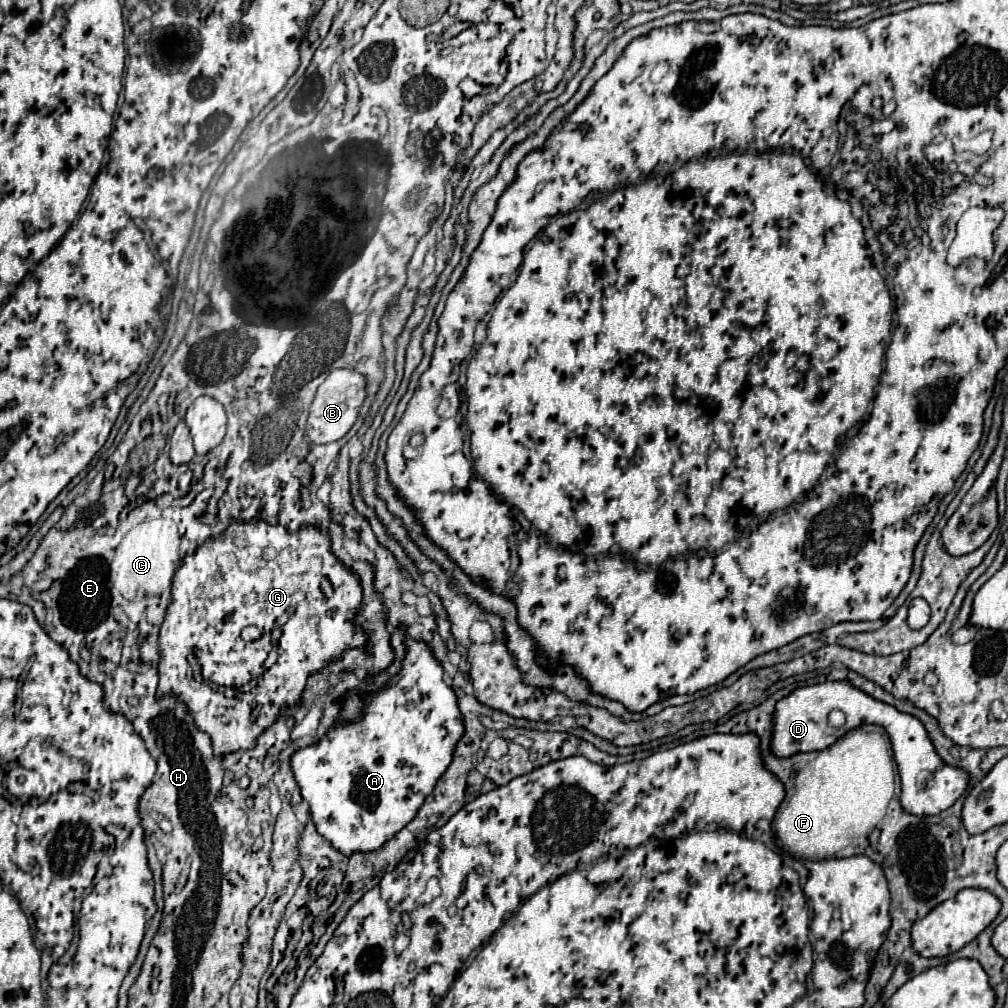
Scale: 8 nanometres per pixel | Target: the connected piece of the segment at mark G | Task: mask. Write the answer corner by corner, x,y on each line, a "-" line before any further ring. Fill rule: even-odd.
232,522
224,532
224,540
206,540
192,556
184,558
174,576
172,602
160,628
162,658
158,696
174,692
186,702
188,710
194,714
196,726
212,736
214,754
252,748
256,736
276,720
280,708
300,700
308,674
322,670
326,662
336,660
346,648
366,644
362,630
348,622
360,602
362,590
358,580
334,554
330,554
330,540
324,532
306,526
300,532
290,534
282,526
270,526
266,522
-
276,624
280,624
282,630
282,636
278,638
278,660
272,668
264,670
264,660
272,648
270,634
-
248,626
262,630
262,636
246,642
242,630
-
248,682
254,682
256,686
254,690
244,692
242,688

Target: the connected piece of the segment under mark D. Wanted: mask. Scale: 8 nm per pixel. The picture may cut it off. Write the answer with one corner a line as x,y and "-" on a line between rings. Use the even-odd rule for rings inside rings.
822,682
812,684
804,688
796,688
786,698
778,700
774,712
772,712
772,740
770,750
778,758
788,758
798,752
812,752
822,750
834,744
840,736
844,736
848,730
858,728
860,724
878,724
882,726
892,742
894,748
894,760
898,764
900,780
902,780
902,794
900,804
906,812
916,816
932,816
940,814
942,810
950,808
958,796
966,790
966,772
960,768
952,768
944,764
944,760
936,754
924,724
910,716
898,712
894,706
888,706
884,702
878,702
864,694
862,690
854,688
850,682
-
832,710
842,710
846,714
846,724
840,728
832,728
828,724
828,714

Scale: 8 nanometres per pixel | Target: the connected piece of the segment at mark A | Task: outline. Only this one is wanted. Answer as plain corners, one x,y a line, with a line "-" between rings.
406,636
404,644
406,656
402,660
400,680
388,682
378,692
362,694
364,708
360,720
330,726
316,744
296,750
290,758
294,780
310,806
316,830
346,856
356,850
368,852
380,848
416,816
424,798
434,790
434,784
450,766
454,746
464,734
456,694
452,686
444,682
444,670
434,658
430,644
410,636

